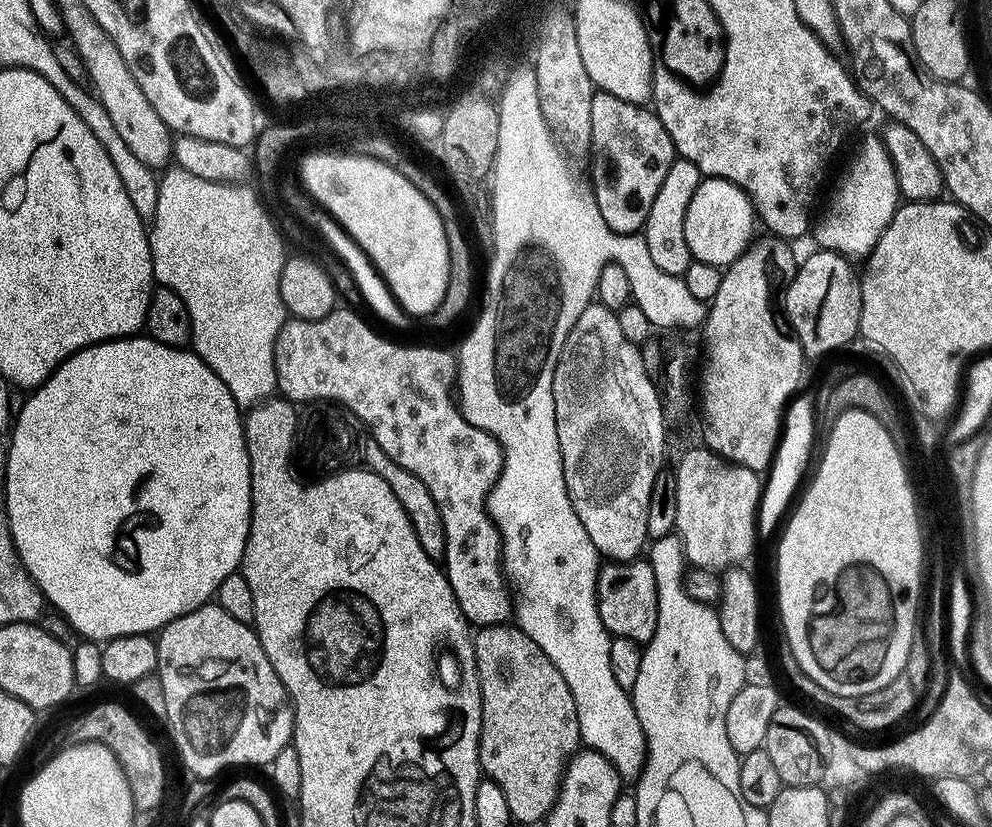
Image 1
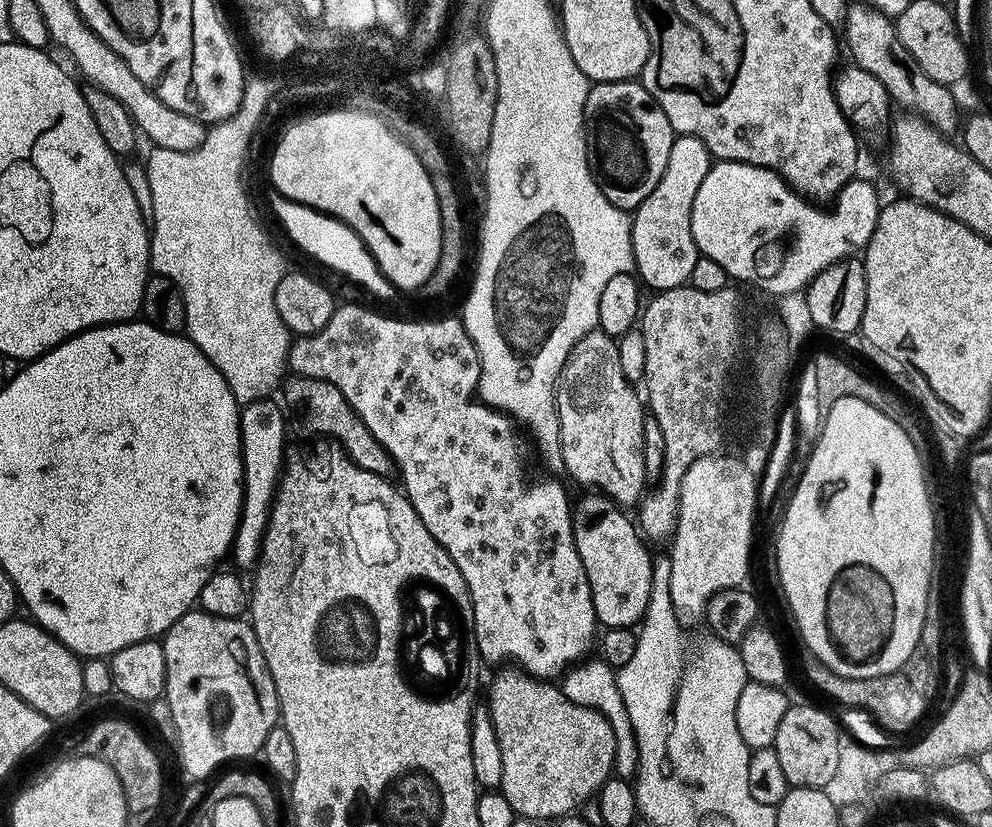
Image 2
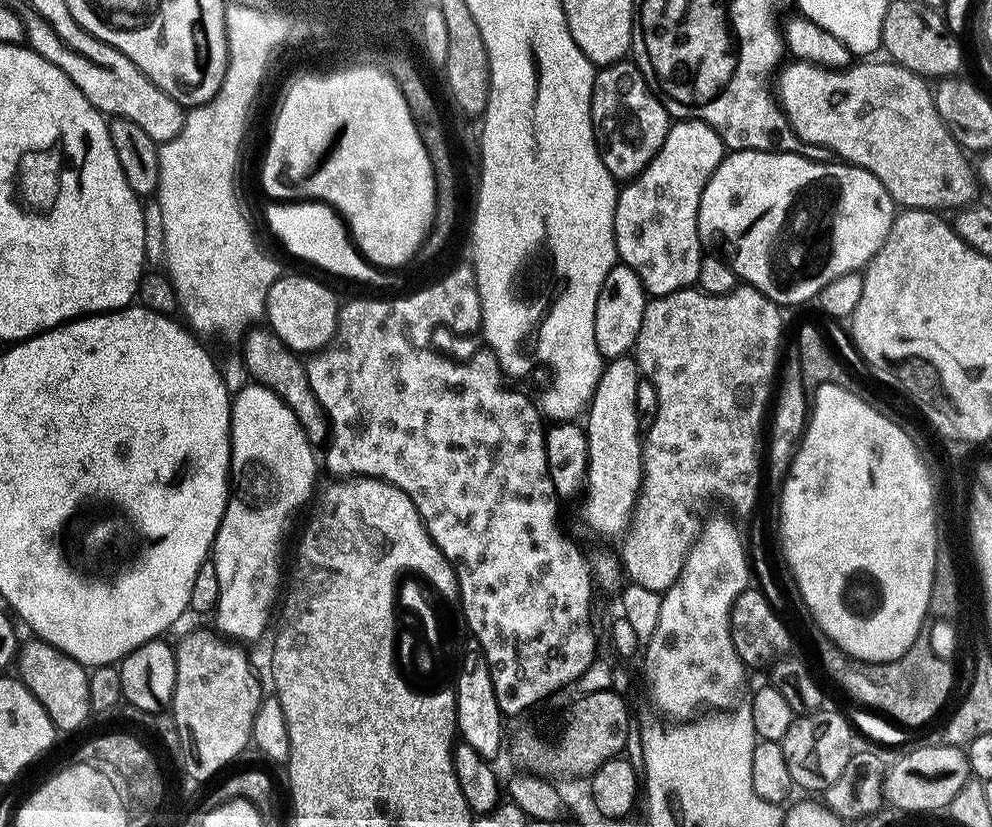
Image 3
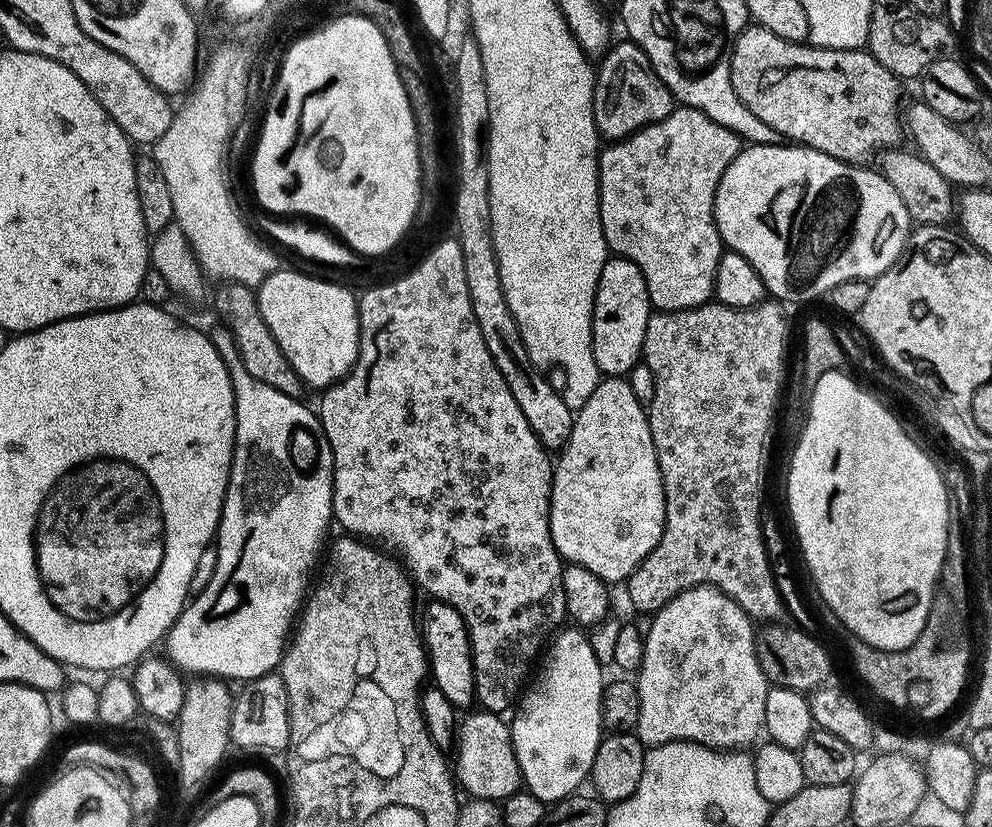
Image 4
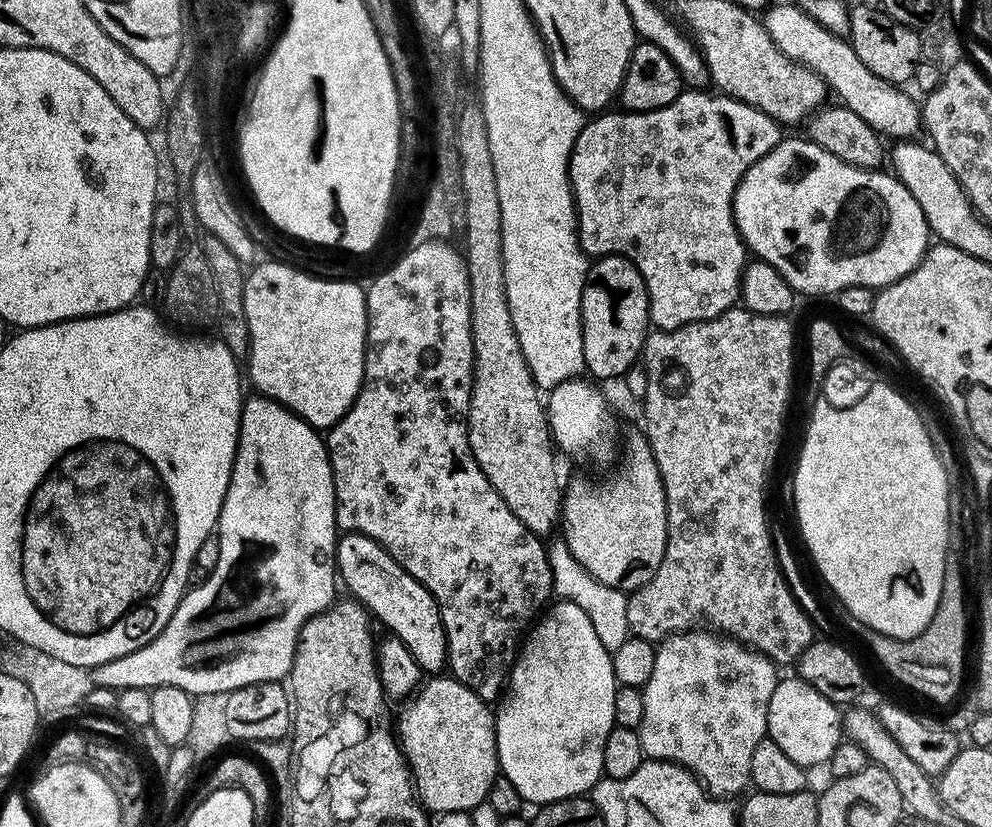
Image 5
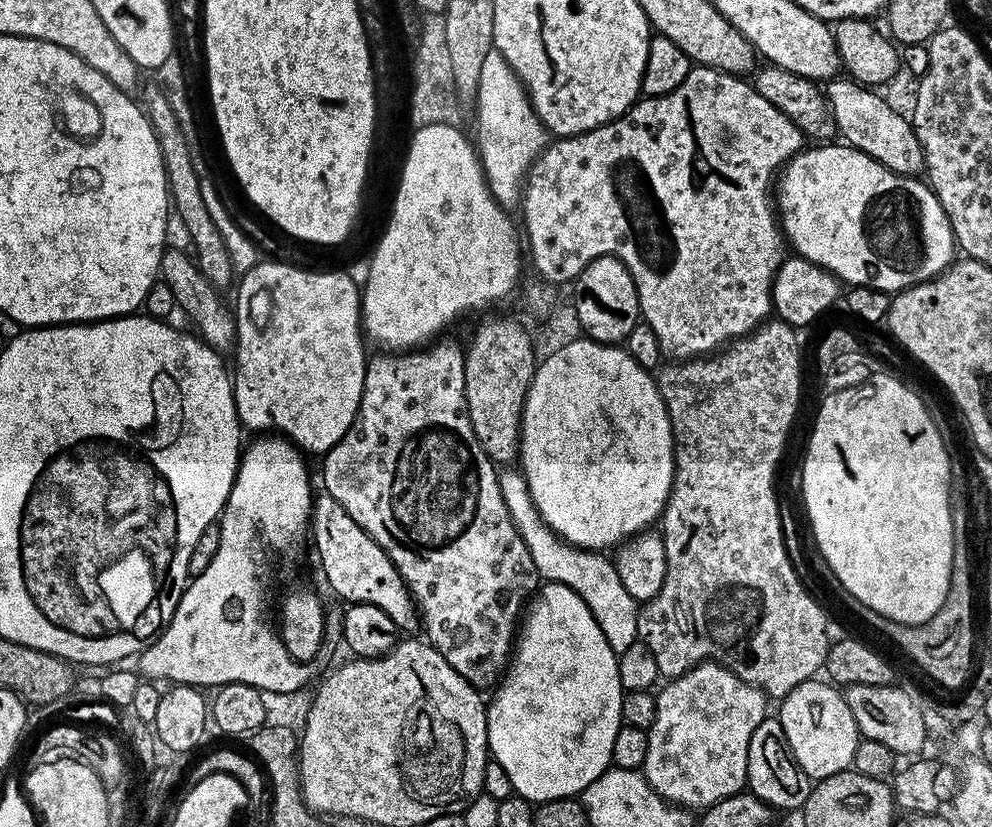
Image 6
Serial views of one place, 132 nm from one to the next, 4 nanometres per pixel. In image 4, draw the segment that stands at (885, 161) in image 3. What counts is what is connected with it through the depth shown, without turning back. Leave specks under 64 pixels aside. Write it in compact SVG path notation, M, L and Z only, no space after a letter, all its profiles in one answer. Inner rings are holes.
M749 26L732 43L730 82L746 110L754 118L762 118L785 141L830 154L845 164L863 165L872 155L875 157L899 145L896 143L900 132L902 136L901 77L886 70L867 50L817 48L808 42L783 40L759 26Z

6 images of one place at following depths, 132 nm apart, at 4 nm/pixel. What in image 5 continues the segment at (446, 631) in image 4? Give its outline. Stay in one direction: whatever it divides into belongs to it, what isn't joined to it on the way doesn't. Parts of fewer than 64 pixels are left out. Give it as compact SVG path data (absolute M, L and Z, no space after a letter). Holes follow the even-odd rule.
M344 534L339 537L336 567L343 587L345 584L353 592L351 595L376 620L380 619L391 635L405 644L422 671L428 674L445 671L448 636L445 633L443 609L427 586L404 570L375 540L359 534Z

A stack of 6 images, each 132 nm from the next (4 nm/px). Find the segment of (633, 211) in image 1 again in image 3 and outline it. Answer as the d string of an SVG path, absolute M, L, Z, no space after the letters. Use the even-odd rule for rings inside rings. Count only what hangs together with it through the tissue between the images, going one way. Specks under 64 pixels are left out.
M631 59L614 61L597 71L592 91L592 129L602 162L617 181L631 180L648 165L662 146L669 127L668 111Z

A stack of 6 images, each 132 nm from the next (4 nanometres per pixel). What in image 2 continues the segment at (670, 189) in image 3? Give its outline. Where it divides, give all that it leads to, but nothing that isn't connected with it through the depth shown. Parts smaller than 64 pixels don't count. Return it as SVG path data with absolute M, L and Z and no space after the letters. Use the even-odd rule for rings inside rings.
M677 135L670 146L666 174L662 174L658 186L654 186L650 198L631 213L634 272L645 289L652 288L653 293L658 293L688 284L690 270L694 270L694 262L698 262L701 255L690 226L694 194L698 194L698 186L702 186L702 178L706 178L713 163L714 157L702 141L693 136Z

